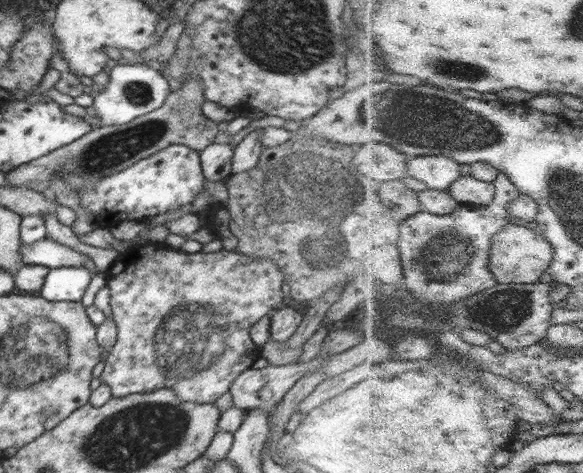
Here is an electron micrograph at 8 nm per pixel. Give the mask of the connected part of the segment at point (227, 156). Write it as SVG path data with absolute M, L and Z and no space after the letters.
M214 142L199 152L203 175L209 181L223 182L231 174L234 147L224 142Z

